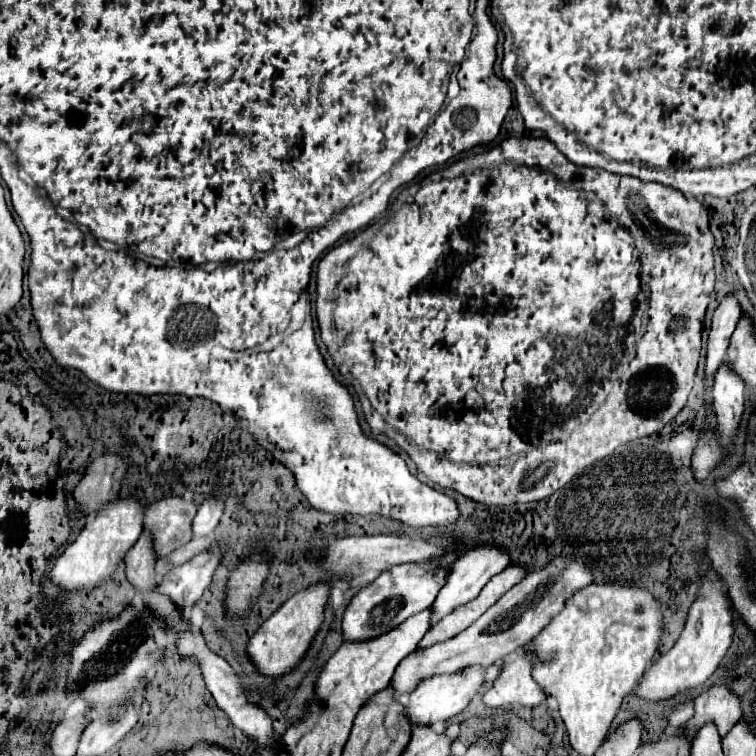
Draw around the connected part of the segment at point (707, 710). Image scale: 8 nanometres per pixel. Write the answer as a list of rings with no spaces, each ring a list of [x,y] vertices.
[[[725,678],[717,680],[705,692],[701,692],[693,702],[695,702],[695,716],[693,720],[687,722],[687,726],[683,726],[683,732],[689,738],[695,736],[699,726],[711,720],[715,720],[721,736],[725,736],[729,728],[733,728],[733,724],[741,718],[739,696],[729,688]]]

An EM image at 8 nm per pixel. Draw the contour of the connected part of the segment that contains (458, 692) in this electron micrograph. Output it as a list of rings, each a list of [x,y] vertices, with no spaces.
[[[467,666],[453,674],[435,674],[419,682],[419,686],[407,698],[407,714],[411,722],[417,724],[437,724],[441,720],[451,720],[455,714],[467,708],[471,698],[485,686],[487,682],[487,668],[483,666]]]

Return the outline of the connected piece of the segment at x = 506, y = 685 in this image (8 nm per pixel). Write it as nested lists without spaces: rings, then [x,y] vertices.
[[[523,654],[519,660],[515,660],[515,664],[505,664],[501,674],[497,676],[497,680],[493,682],[493,686],[485,692],[483,702],[491,708],[495,706],[511,706],[511,704],[523,704],[523,706],[537,706],[539,702],[543,702],[543,692],[539,692],[539,686],[535,684],[535,680],[531,680],[531,662],[527,660],[527,656]]]

